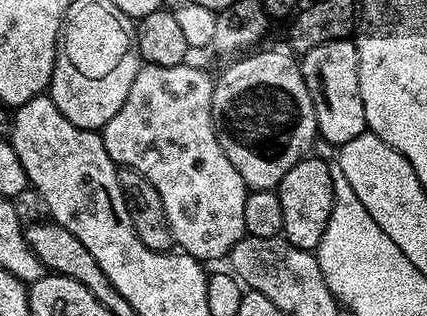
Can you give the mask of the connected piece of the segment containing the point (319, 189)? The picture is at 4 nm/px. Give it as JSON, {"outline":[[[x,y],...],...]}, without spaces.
{"outline":[[[308,155],[298,160],[281,178],[279,187],[279,201],[281,202],[281,233],[282,239],[306,252],[314,252],[321,242],[321,234],[325,234],[325,226],[329,222],[329,214],[333,208],[333,178],[332,165],[326,160],[318,160]]]}

